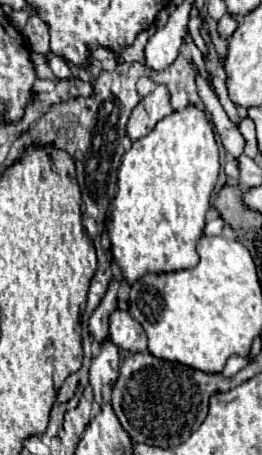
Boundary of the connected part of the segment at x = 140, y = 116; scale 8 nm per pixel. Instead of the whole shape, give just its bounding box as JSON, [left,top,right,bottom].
[128,85,172,141]

